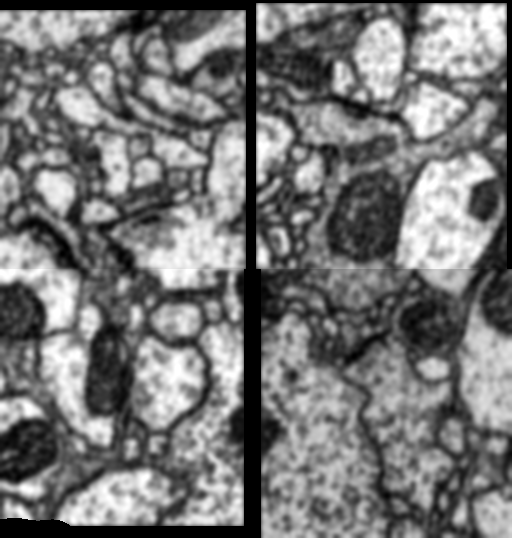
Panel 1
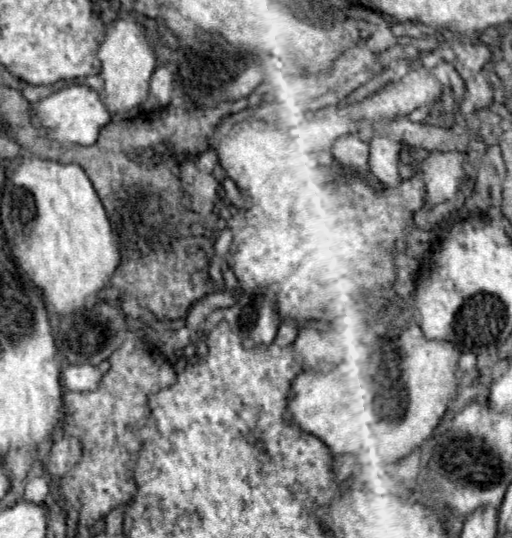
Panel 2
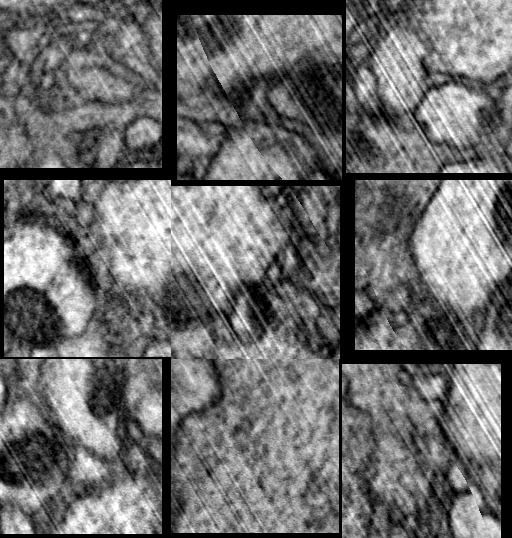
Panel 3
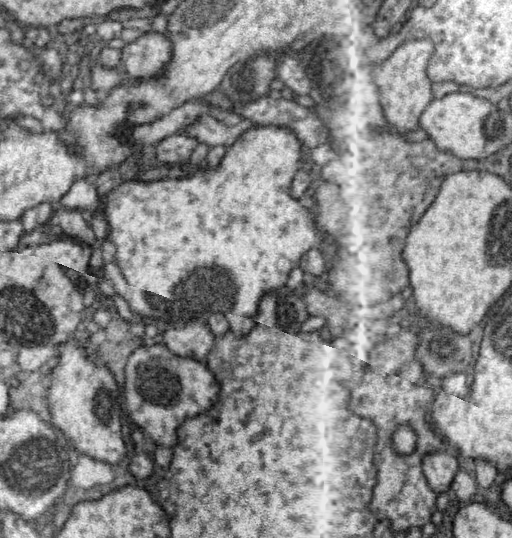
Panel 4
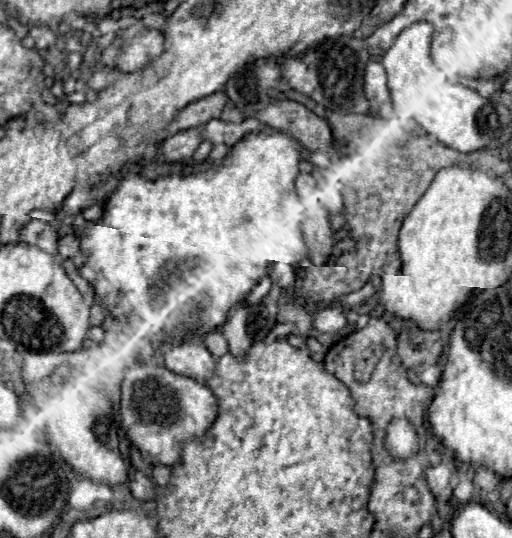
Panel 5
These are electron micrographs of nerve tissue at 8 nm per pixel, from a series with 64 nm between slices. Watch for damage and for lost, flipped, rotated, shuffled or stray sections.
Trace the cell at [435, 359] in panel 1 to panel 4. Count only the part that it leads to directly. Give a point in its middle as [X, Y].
[456, 386]

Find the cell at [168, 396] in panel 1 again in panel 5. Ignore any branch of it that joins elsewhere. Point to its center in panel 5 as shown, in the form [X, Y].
[161, 411]

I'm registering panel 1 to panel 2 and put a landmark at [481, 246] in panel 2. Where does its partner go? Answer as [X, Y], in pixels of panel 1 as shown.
[19, 263]

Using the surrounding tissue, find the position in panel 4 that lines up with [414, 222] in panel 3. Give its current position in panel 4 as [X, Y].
[409, 235]

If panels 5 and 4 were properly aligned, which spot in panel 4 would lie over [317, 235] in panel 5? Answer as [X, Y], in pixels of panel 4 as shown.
[328, 226]

